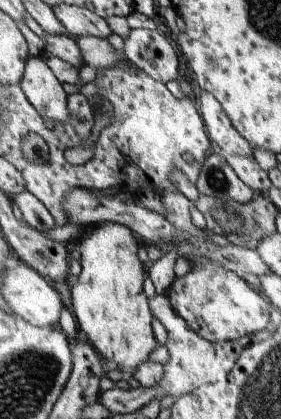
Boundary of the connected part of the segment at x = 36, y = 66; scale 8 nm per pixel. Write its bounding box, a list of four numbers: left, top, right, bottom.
[19,55,68,122]

